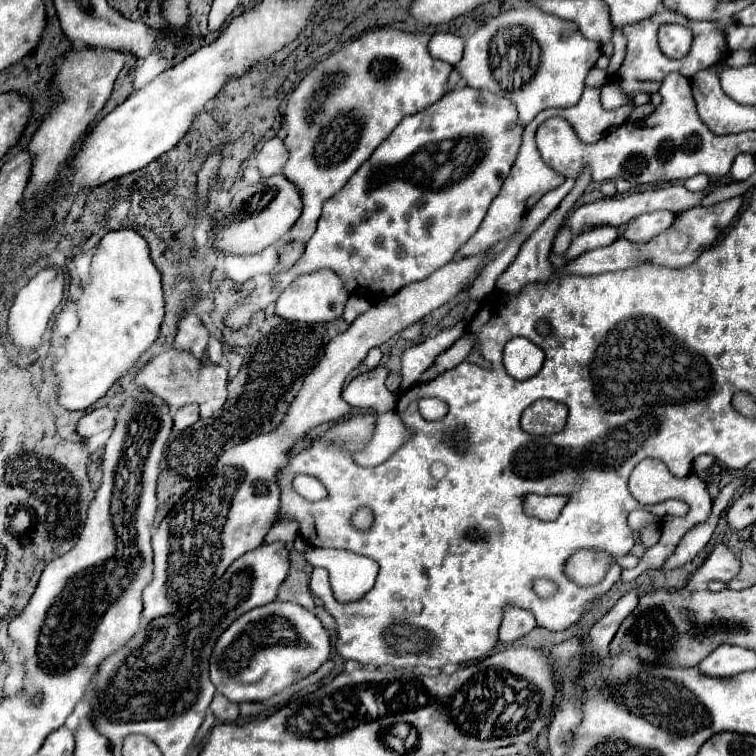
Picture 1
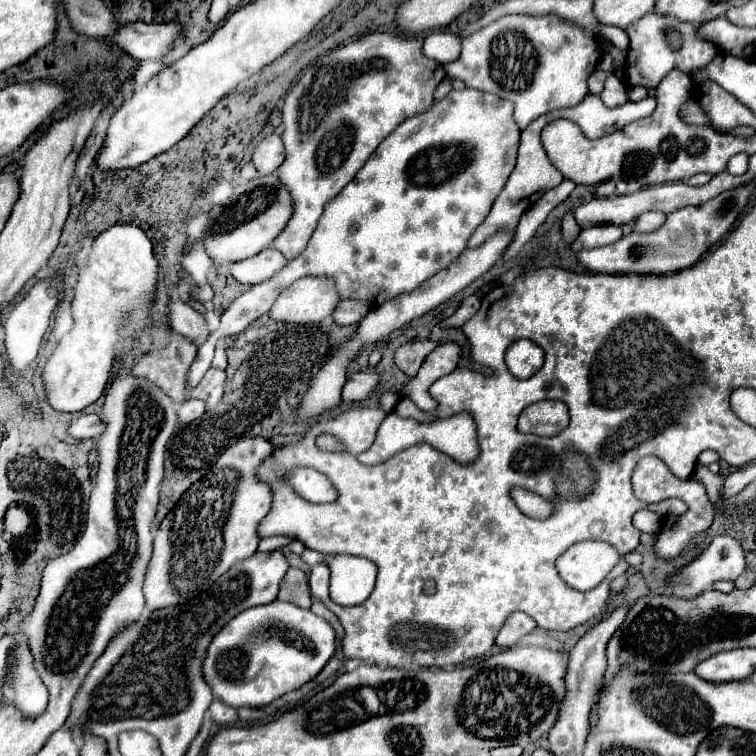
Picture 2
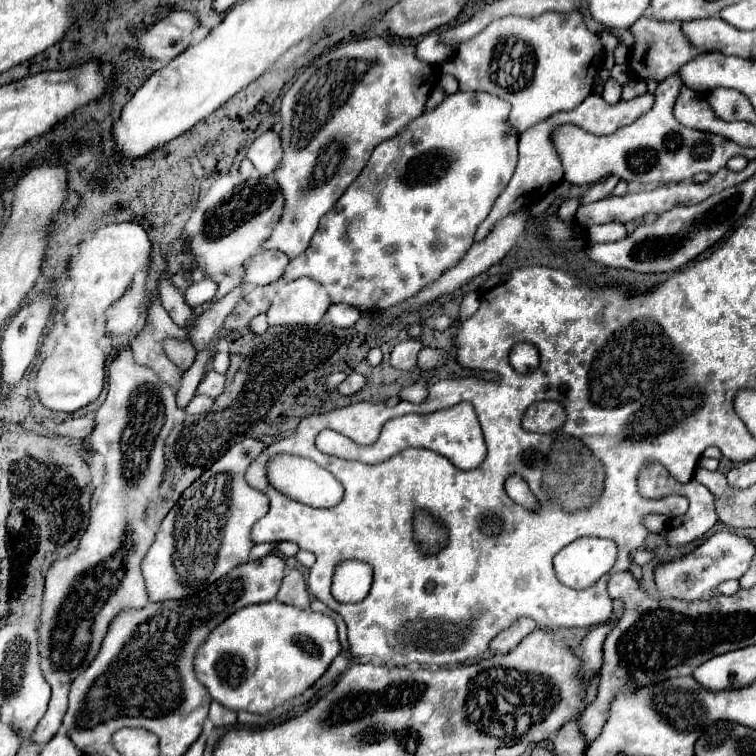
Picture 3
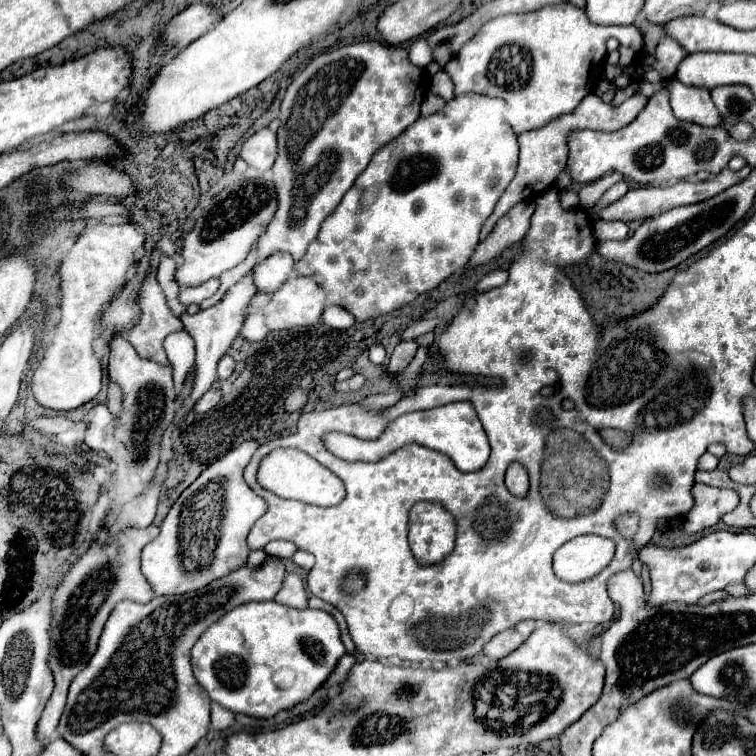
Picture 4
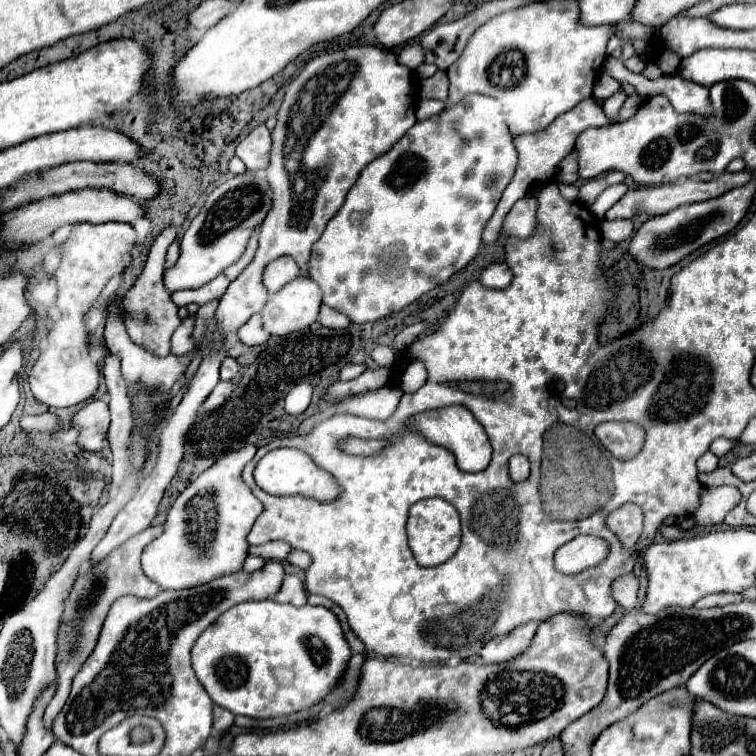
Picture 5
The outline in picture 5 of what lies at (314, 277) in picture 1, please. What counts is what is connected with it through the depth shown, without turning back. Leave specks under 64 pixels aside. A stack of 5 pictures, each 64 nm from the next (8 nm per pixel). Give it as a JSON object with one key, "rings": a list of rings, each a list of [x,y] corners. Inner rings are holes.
{"rings":[[[298,276],[280,292],[270,296],[262,310],[262,326],[268,334],[274,336],[298,332],[318,320],[320,304],[320,286],[312,278]]]}

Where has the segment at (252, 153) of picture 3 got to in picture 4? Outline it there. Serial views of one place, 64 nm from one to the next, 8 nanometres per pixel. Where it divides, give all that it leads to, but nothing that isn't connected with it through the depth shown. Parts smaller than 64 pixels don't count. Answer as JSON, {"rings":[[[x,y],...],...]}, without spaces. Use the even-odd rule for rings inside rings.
{"rings":[[[260,128],[240,148],[240,158],[260,172],[268,172],[276,160],[276,134],[268,128]]]}

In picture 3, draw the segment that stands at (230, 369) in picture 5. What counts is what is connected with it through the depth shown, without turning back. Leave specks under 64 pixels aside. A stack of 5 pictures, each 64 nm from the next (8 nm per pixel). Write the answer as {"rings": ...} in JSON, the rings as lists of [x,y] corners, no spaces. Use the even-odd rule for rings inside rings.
{"rings":[[[228,346],[224,348],[224,352],[218,352],[216,354],[216,372],[218,374],[226,374],[228,372],[228,368],[230,368],[230,356],[228,356]]]}

